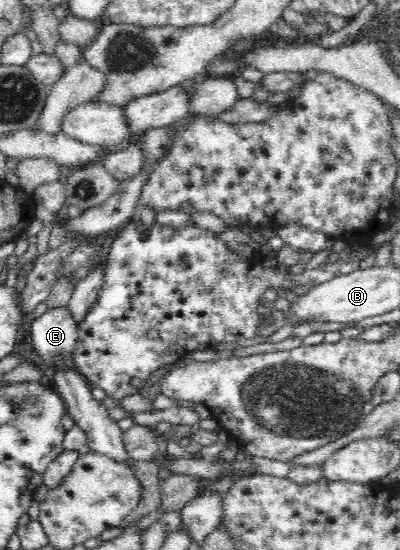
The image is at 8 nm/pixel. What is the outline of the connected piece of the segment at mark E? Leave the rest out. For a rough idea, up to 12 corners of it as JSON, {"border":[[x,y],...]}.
{"border":[[66,308],[32,321],[38,357],[72,361],[78,330]]}

